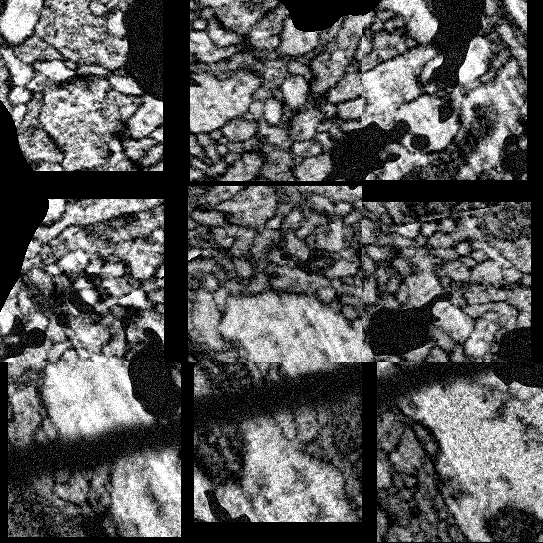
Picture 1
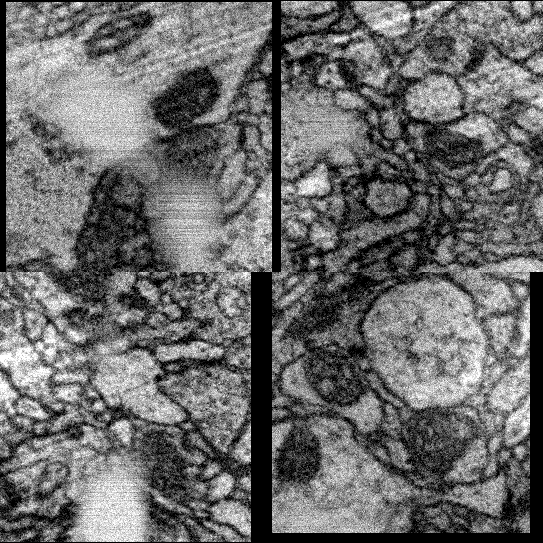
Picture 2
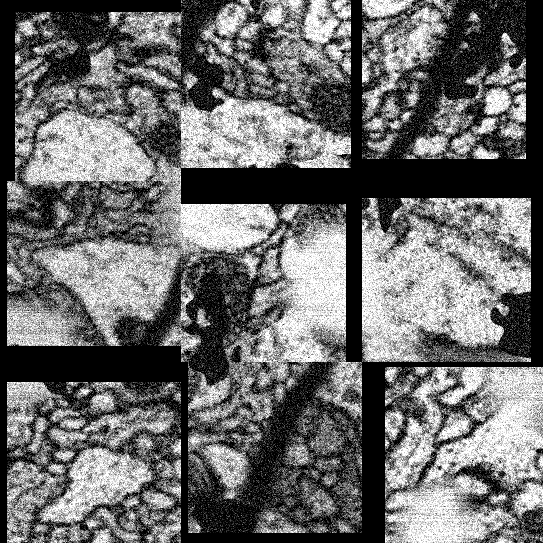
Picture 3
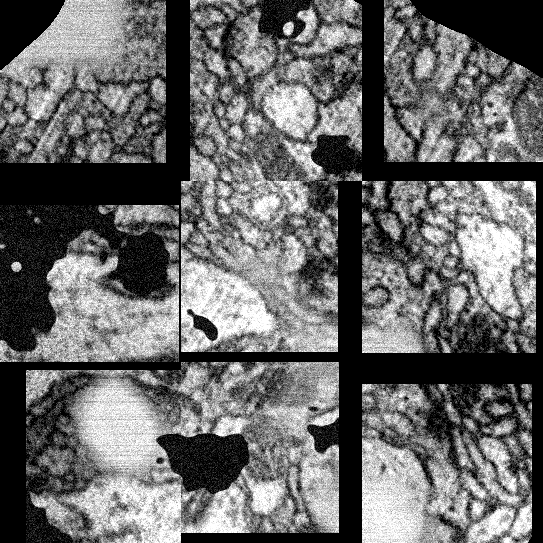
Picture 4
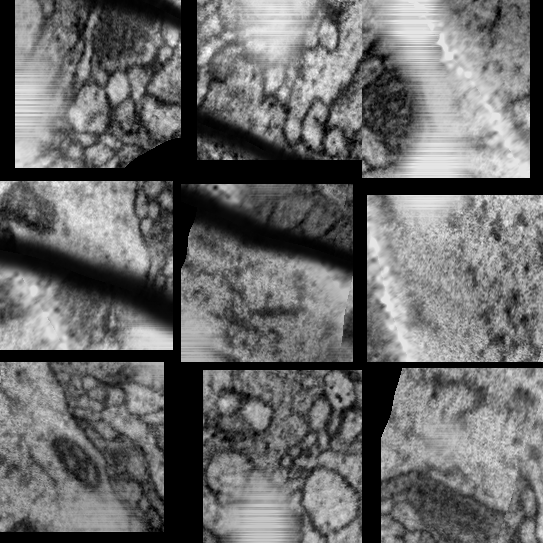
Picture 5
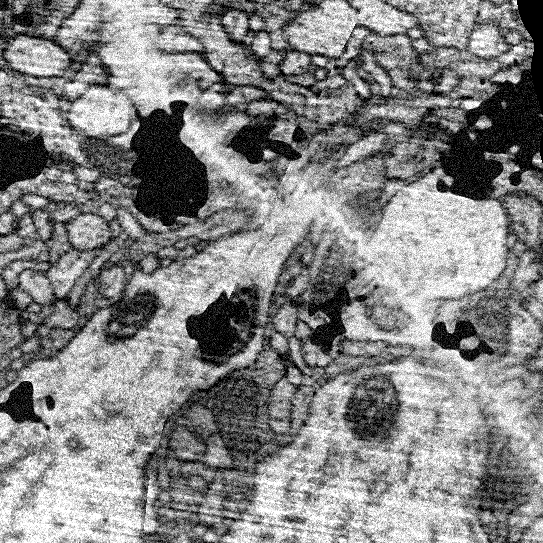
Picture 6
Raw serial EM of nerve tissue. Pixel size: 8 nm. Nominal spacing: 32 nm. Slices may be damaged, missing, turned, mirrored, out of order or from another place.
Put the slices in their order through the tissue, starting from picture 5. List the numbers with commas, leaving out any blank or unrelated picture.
5, 2, 4, 3, 6, 1

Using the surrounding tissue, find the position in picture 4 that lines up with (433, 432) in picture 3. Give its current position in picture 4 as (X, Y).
(426, 137)

